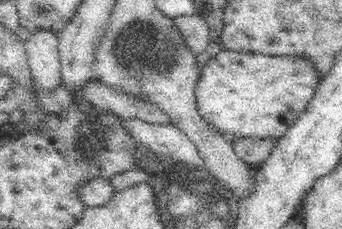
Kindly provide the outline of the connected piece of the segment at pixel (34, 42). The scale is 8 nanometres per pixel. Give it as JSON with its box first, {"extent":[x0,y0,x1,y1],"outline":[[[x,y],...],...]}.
{"extent":[24,30,62,95],"outline":[[[39,30],[30,34],[24,47],[37,87],[52,95],[62,86],[59,39],[54,32]]]}

